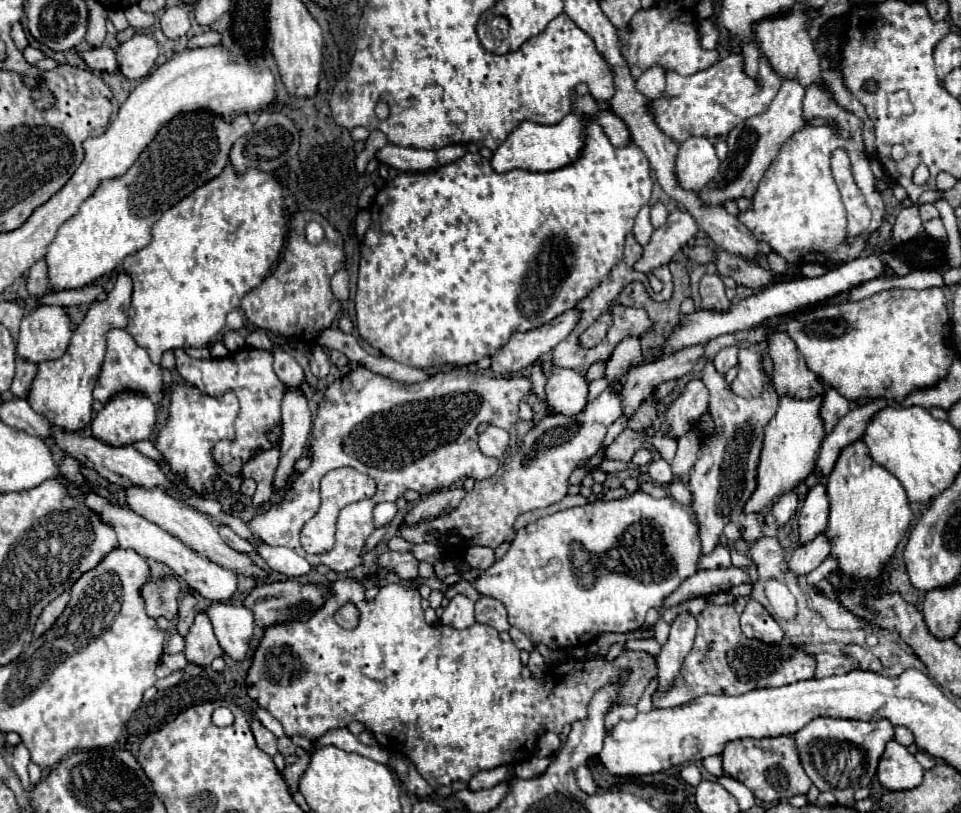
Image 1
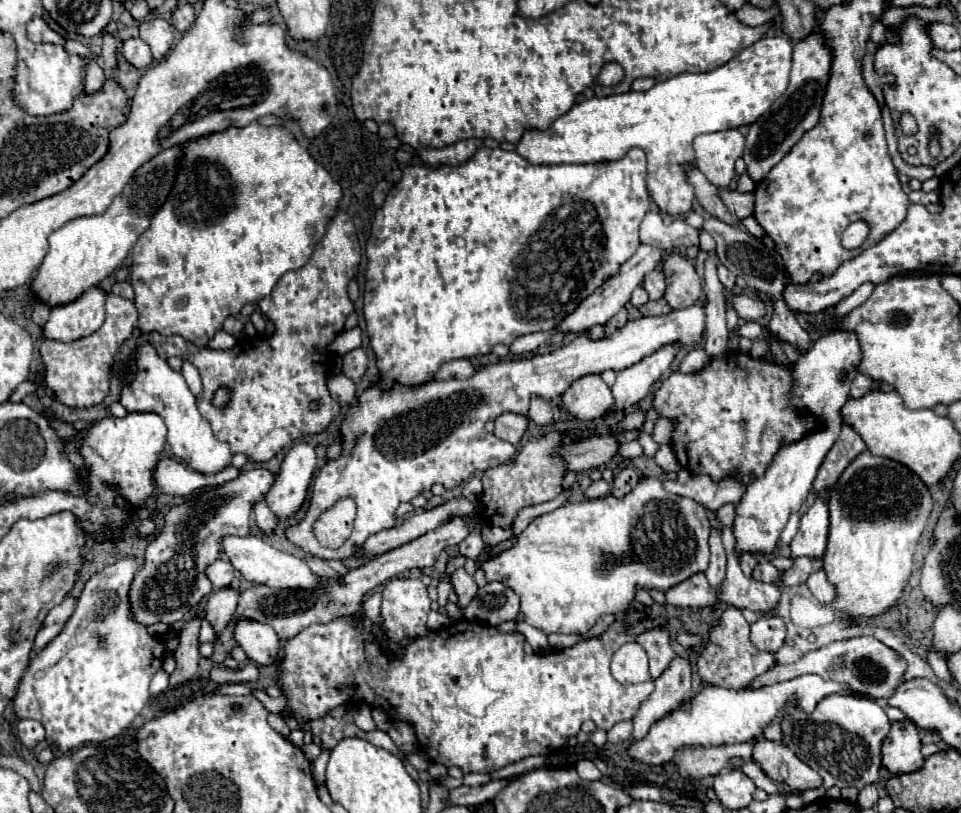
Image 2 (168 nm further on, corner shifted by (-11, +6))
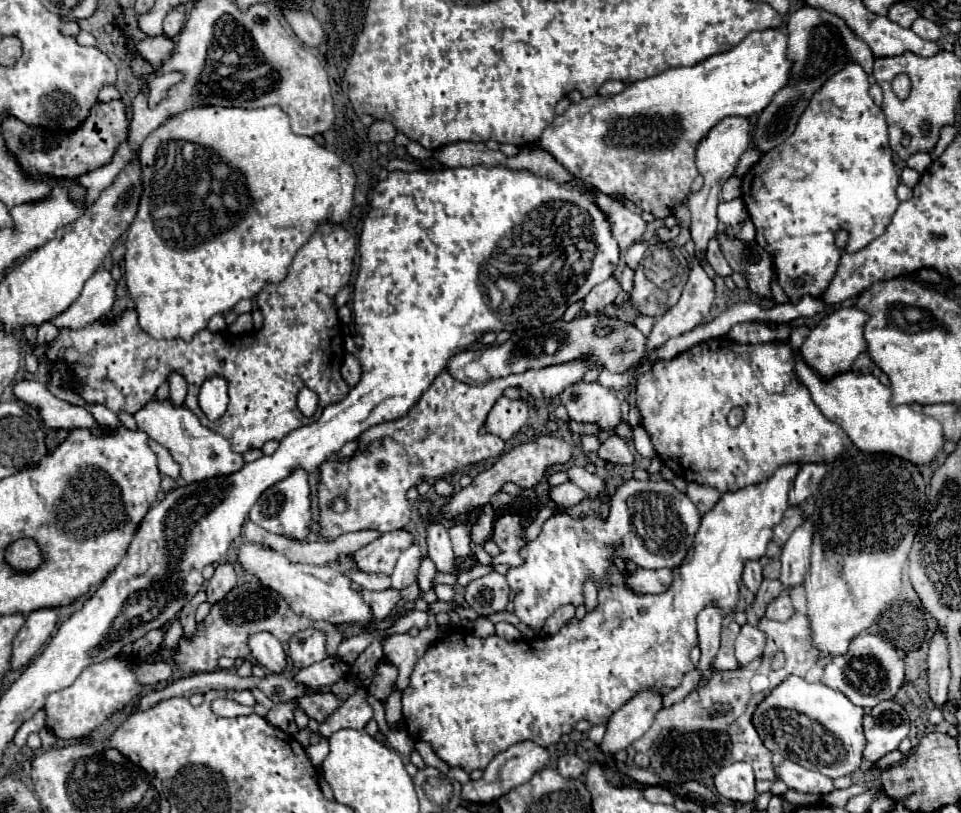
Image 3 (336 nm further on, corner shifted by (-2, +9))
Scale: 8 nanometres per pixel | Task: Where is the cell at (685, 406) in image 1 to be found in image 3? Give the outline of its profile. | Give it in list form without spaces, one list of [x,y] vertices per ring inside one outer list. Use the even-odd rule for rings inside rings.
[[[643,426],[635,428],[635,436],[633,436],[633,444],[635,444],[635,450],[643,456],[643,458],[653,458],[655,456],[655,448],[649,440],[649,434]]]

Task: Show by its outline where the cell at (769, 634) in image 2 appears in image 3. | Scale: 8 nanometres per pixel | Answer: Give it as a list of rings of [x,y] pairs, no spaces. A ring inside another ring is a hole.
[[[751,624],[741,626],[741,632],[735,642],[735,654],[739,658],[739,664],[743,666],[743,664],[751,662],[753,658],[761,656],[765,642],[767,642],[767,634],[763,630],[759,630],[757,626],[751,626]]]

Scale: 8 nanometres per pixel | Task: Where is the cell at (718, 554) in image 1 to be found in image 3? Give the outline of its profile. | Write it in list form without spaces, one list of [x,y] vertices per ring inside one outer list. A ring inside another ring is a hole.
[[[759,560],[745,562],[745,568],[743,568],[743,584],[751,592],[757,592],[761,580],[763,580],[763,576],[761,576],[761,564],[759,564]]]

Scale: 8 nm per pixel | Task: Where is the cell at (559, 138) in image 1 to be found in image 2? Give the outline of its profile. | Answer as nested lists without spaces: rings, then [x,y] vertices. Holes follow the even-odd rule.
[[[786,35],[762,37],[708,73],[680,73],[648,91],[592,97],[576,103],[546,131],[526,131],[516,145],[532,165],[602,163],[626,157],[634,147],[646,153],[648,193],[660,211],[678,217],[692,209],[694,189],[686,173],[694,167],[692,141],[700,133],[750,125],[786,91],[792,65],[792,43]]]

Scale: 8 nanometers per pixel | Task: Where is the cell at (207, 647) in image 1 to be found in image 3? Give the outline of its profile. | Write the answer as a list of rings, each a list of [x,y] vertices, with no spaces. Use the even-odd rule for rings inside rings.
[[[219,564],[215,568],[213,578],[207,584],[207,602],[209,604],[217,604],[221,598],[225,598],[225,594],[237,584],[237,576],[231,564]]]

